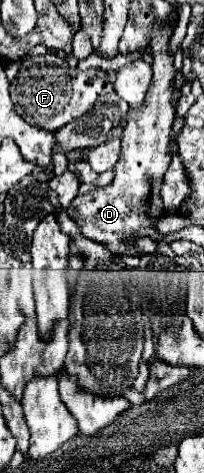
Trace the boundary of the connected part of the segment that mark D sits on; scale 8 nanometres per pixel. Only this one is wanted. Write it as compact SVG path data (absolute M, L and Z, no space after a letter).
M156 22L152 28L152 40L150 40L150 52L152 52L152 84L146 92L144 102L140 108L128 110L128 122L122 132L122 154L118 164L114 166L114 180L110 186L98 188L88 194L78 194L72 204L68 206L68 216L80 226L82 234L90 238L92 242L104 244L110 248L110 252L122 252L122 254L136 254L134 242L124 242L142 224L142 204L150 204L146 200L150 194L160 192L162 176L170 166L170 154L168 154L168 136L174 122L174 100L172 100L172 84L176 76L174 58L170 52L170 38L172 28L168 22Z

